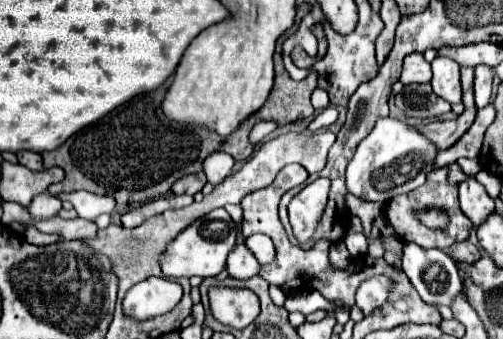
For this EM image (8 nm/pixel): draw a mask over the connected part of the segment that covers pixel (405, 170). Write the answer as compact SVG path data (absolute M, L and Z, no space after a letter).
M379 118L371 134L359 142L355 156L347 166L347 190L359 200L387 204L391 198L409 194L425 182L425 176L431 172L435 154L435 146L431 146L431 142L427 142L427 138L423 138L423 134L419 134L415 128L395 118Z

